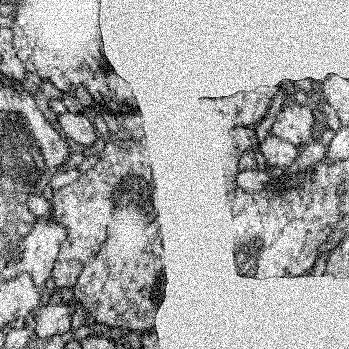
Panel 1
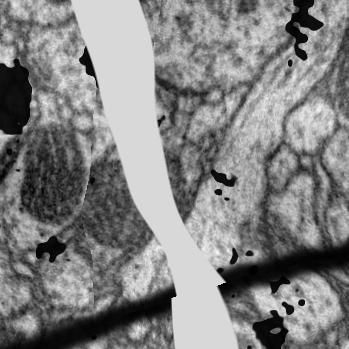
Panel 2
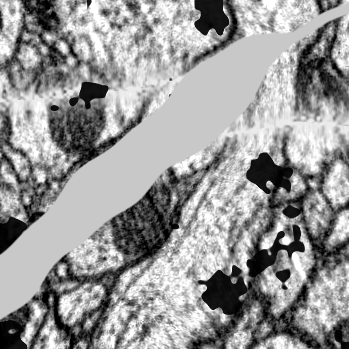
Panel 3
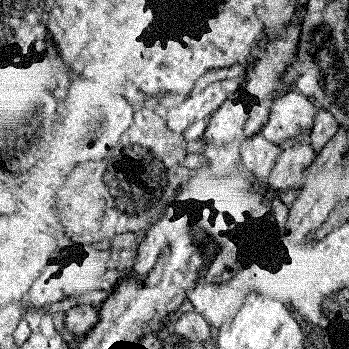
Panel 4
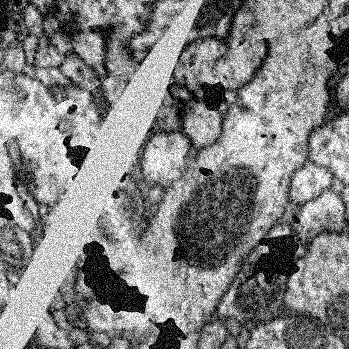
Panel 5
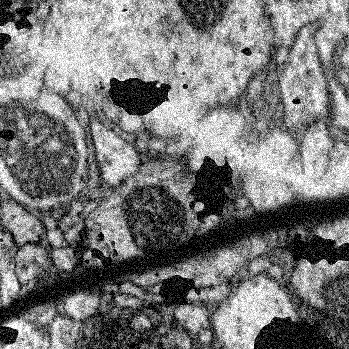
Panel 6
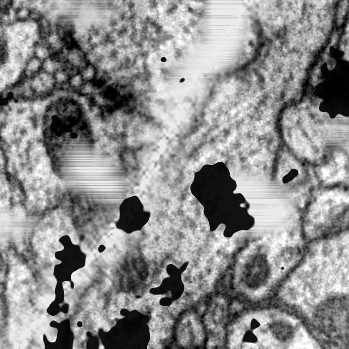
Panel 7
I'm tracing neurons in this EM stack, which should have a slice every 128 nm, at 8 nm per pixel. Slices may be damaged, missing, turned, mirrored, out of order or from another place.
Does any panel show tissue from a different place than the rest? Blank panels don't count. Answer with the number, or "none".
none

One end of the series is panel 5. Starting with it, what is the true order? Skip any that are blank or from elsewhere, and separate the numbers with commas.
5, 7, 3, 2, 4, 6, 1

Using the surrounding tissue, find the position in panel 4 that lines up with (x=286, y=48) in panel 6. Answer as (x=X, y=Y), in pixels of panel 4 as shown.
(x=297, y=27)

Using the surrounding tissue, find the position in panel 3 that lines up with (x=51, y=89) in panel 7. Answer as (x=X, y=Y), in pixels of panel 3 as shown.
(x=39, y=65)

